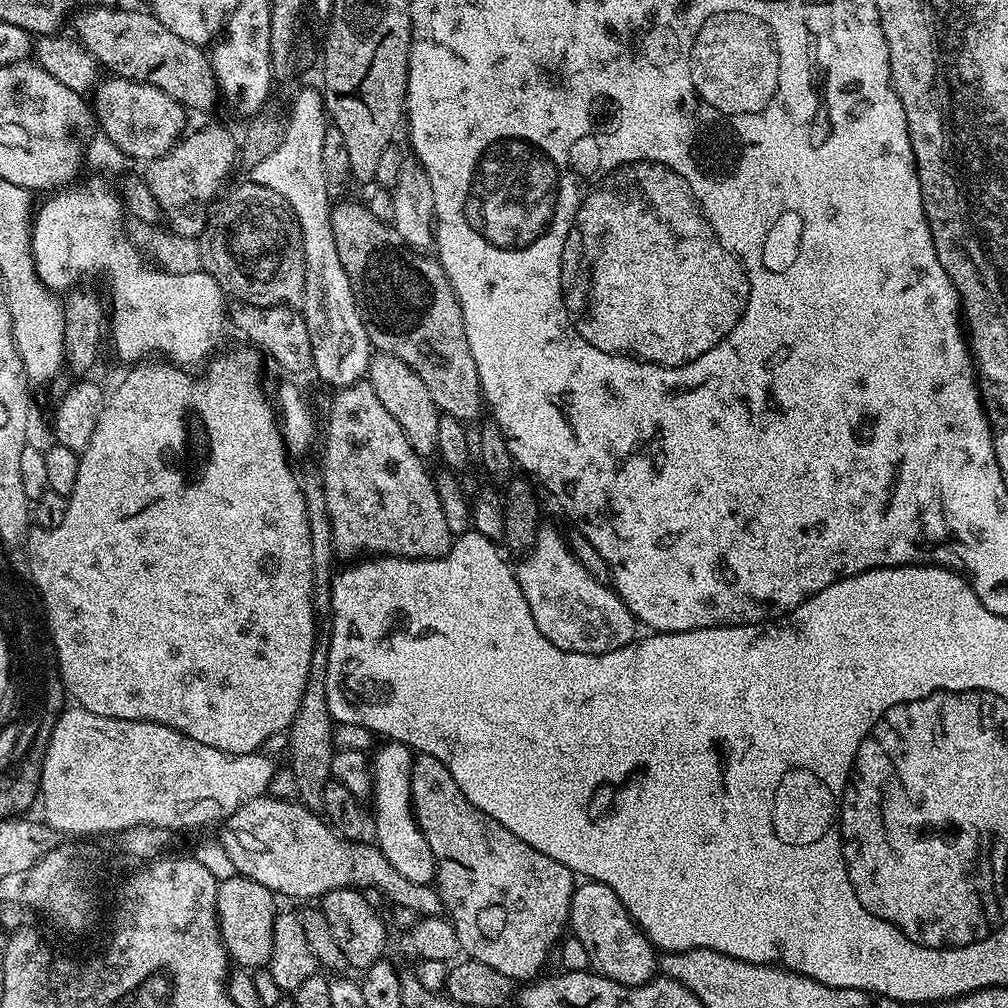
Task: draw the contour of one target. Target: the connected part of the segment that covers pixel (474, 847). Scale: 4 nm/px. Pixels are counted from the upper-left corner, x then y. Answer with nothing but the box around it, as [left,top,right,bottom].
[410,754,574,982]

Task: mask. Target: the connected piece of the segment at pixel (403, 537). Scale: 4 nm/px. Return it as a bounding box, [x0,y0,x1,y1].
[319,382,454,560]

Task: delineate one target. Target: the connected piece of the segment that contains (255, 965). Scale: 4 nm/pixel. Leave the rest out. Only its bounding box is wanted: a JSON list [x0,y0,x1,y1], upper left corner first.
[216,875,278,969]

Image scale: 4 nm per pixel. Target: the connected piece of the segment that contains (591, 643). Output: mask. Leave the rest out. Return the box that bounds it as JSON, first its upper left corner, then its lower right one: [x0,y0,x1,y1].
[515,526,638,656]

